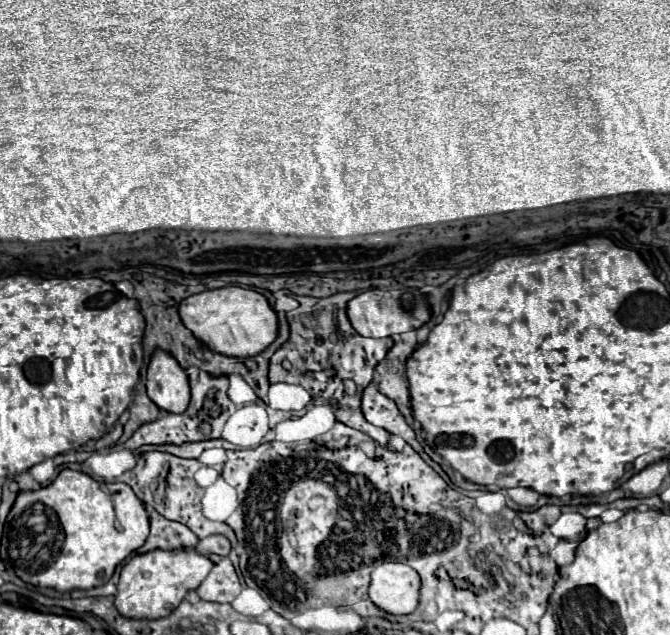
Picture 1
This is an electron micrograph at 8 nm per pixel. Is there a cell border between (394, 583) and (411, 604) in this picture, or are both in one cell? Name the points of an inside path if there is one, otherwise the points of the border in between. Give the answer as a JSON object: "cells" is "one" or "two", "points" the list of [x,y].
{"cells":"one","points":[[407,590]]}

